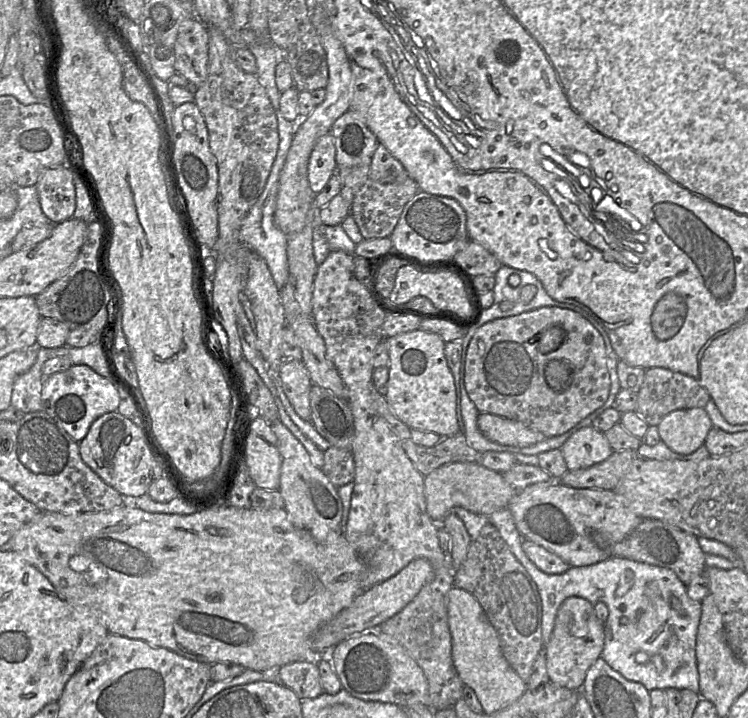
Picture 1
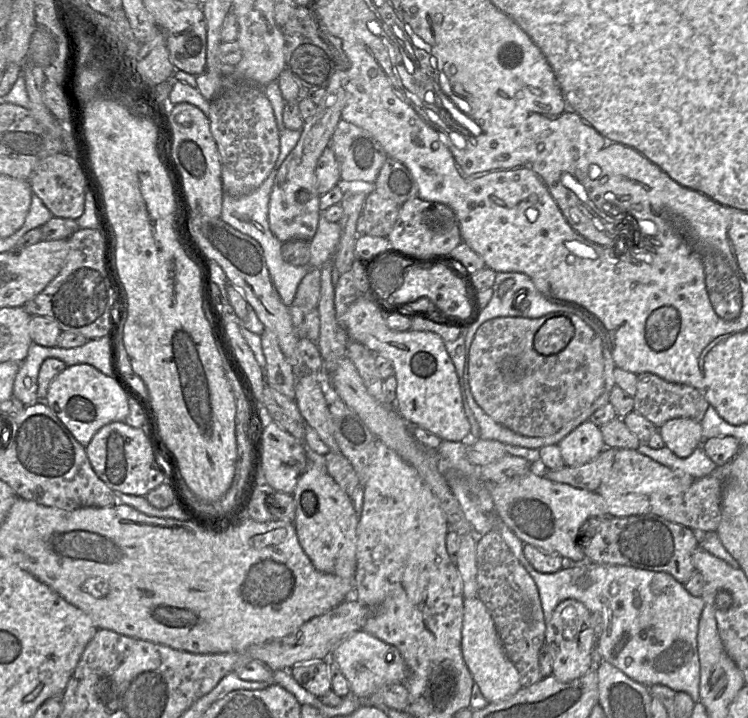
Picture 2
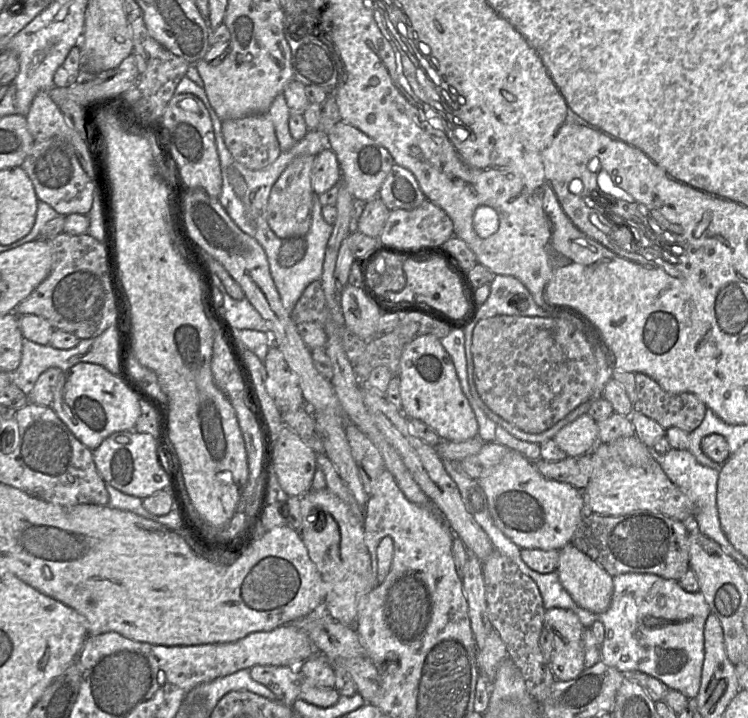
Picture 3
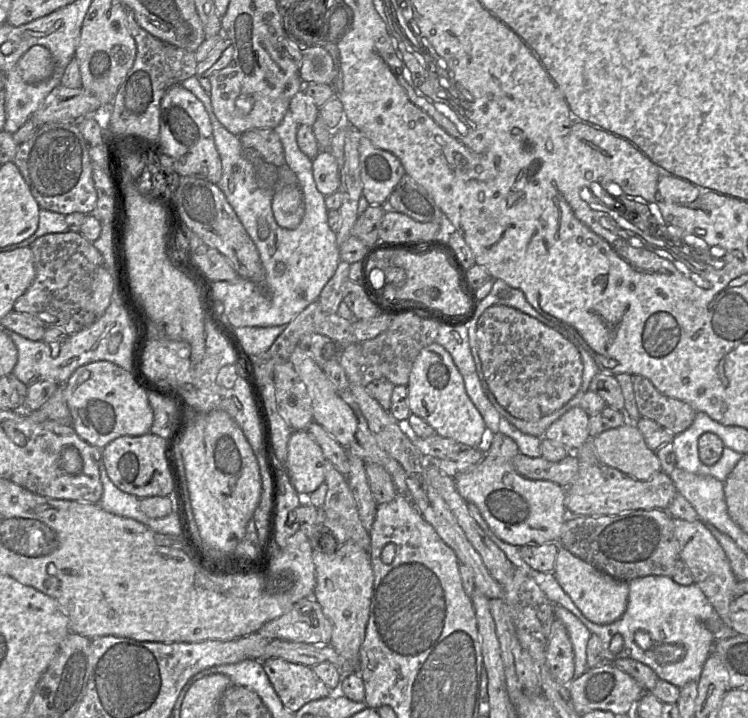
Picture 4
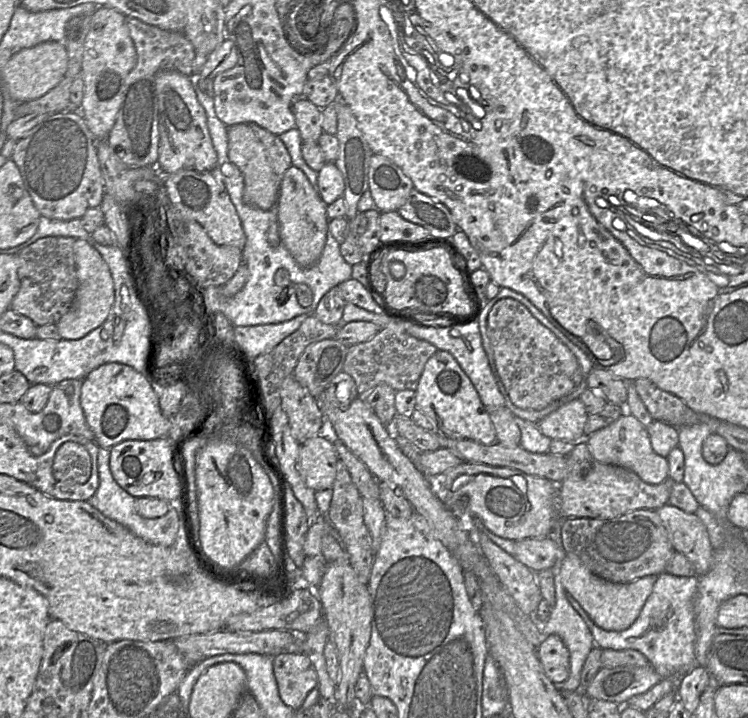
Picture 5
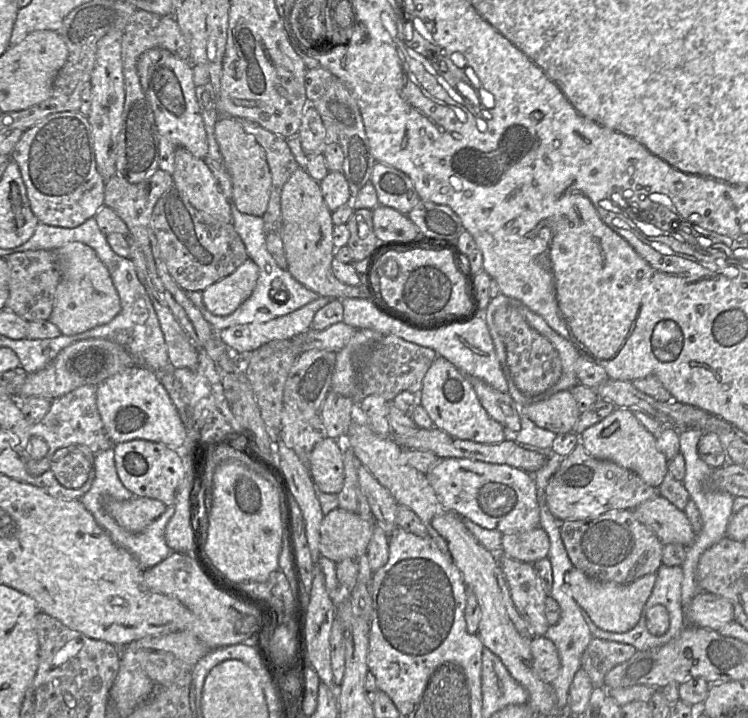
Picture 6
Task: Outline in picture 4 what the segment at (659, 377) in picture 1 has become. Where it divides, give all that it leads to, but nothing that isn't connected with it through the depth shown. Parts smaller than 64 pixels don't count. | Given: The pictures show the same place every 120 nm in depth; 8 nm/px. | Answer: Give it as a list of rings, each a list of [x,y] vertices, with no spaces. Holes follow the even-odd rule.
[[[632,375],[632,380],[641,417],[655,421],[674,435],[691,426],[696,411],[689,404],[662,394],[642,375]]]

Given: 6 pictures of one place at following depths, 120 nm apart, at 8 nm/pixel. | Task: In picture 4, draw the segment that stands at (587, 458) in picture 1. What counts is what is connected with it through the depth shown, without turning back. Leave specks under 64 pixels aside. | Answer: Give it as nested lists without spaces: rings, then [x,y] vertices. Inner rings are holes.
[[[580,406],[573,407],[554,421],[543,437],[565,446],[570,451],[575,451],[591,439],[589,418],[590,416]]]

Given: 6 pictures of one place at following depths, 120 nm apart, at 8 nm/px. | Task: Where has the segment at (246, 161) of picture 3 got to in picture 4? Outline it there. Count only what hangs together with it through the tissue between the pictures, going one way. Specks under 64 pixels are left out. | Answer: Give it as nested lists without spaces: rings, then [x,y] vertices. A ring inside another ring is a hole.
[[[251,129],[239,139],[244,150],[255,150],[266,162],[276,167],[285,164],[283,146],[274,129]]]

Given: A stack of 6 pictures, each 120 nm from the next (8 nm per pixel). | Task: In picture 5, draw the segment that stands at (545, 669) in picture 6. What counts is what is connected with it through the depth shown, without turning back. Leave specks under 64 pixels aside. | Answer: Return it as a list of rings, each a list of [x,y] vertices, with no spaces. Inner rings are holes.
[[[558,635],[544,636],[537,648],[537,655],[545,675],[552,683],[562,684],[568,678],[570,655]]]

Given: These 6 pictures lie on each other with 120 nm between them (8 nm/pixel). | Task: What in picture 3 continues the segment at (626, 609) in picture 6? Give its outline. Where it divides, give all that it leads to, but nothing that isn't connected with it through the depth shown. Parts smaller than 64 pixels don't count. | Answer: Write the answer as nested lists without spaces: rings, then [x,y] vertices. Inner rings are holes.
[[[573,544],[559,550],[556,572],[578,606],[593,613],[608,610],[613,595],[613,576]]]

